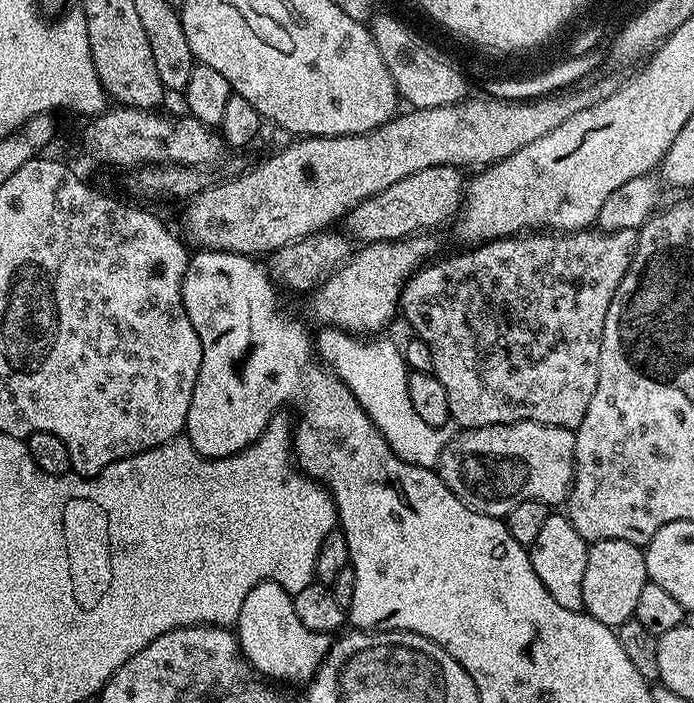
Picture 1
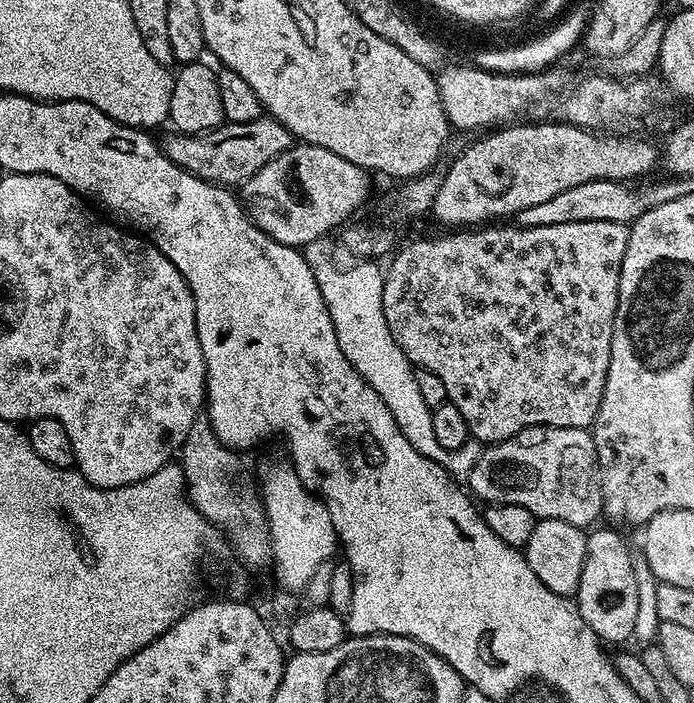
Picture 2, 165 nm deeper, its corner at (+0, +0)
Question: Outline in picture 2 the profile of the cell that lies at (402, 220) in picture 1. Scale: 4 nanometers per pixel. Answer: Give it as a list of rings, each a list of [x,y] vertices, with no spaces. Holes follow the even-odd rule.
[[[516,122],[499,130],[489,131],[481,140],[476,140],[444,172],[444,181],[436,201],[431,206],[431,215],[436,215],[440,224],[454,226],[480,226],[485,222],[496,222],[499,216],[515,217],[517,212],[538,202],[547,202],[554,194],[570,190],[570,186],[582,186],[582,182],[595,180],[618,180],[636,182],[655,164],[658,164],[658,148],[644,138],[621,138],[616,134],[597,134],[587,128],[559,122]]]

